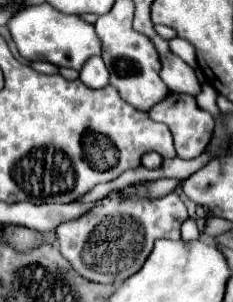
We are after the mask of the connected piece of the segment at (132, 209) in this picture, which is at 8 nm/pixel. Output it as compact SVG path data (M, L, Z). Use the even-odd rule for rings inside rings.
M116 193L104 197L84 219L74 219L56 229L60 253L70 261L76 273L96 283L118 285L134 275L146 261L156 239L180 239L180 225L188 219L178 193L162 199L120 199Z

